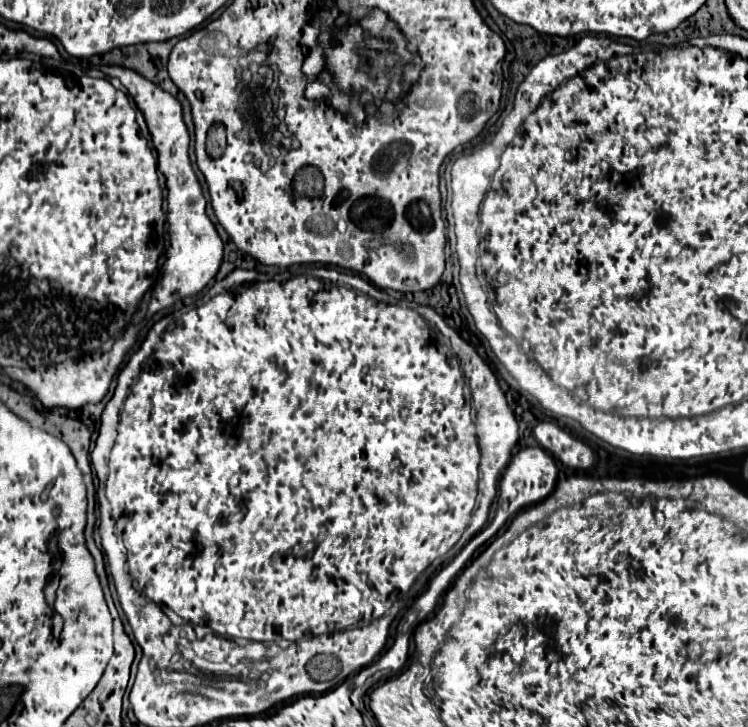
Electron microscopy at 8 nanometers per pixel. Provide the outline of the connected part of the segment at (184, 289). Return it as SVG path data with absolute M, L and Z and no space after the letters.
M118 68L118 70L120 70L118 74L122 74L122 76L116 76L116 72L114 72L114 78L120 78L124 82L128 96L134 100L136 108L142 112L142 116L148 124L148 130L152 136L152 146L158 152L158 170L166 176L166 188L168 188L166 222L168 222L170 244L168 244L168 248L164 252L164 260L160 264L162 278L154 286L152 300L148 304L146 316L150 319L158 310L168 308L186 296L198 294L216 276L220 262L222 262L222 240L220 240L214 224L206 216L206 200L202 194L202 186L200 186L200 182L192 170L190 158L188 158L190 134L182 120L180 102L172 94L164 92L150 80L136 74L134 70L128 70L128 68Z

